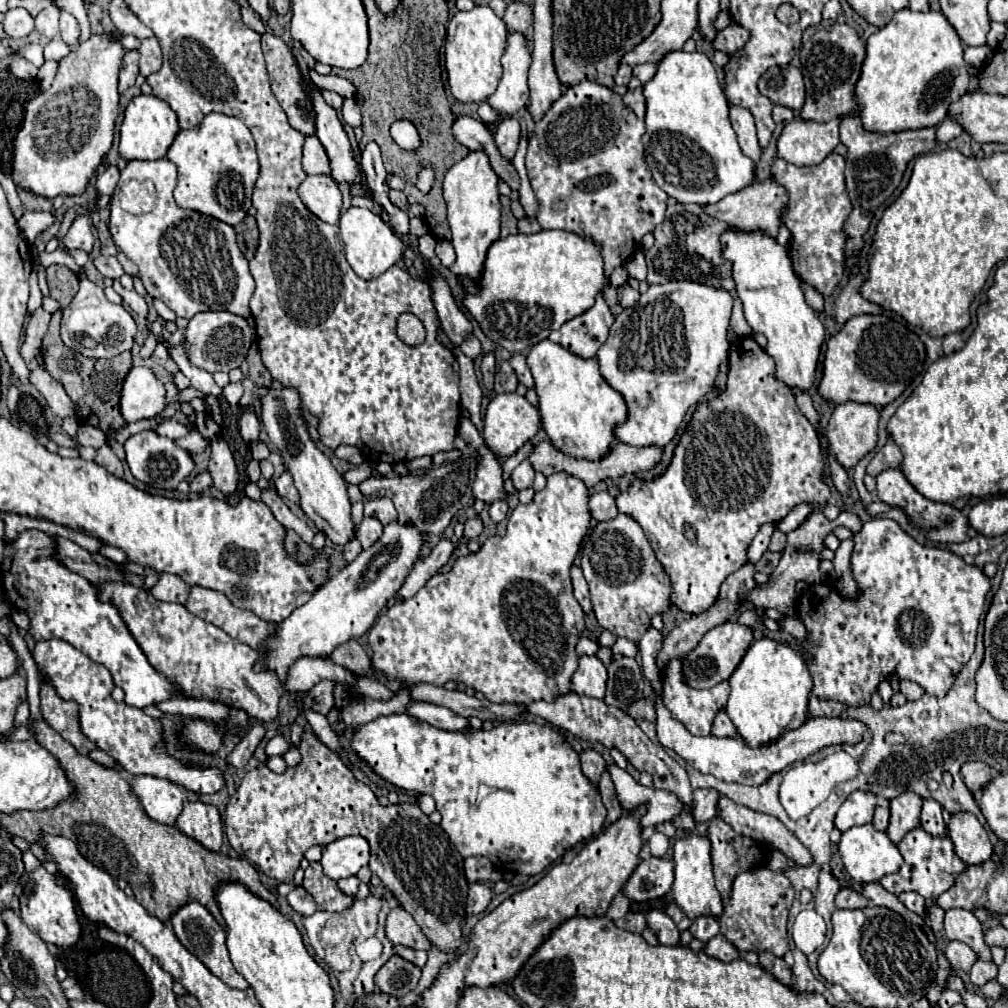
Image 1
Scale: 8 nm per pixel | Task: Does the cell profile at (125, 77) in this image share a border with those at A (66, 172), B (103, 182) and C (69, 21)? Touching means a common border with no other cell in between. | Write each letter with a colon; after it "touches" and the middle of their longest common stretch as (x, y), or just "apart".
A: touches (119, 72)
B: apart
C: apart

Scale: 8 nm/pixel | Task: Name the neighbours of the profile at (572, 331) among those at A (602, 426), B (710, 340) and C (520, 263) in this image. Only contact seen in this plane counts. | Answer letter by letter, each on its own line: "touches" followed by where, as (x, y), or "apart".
A: touches (568, 350)
B: touches (607, 336)
C: touches (575, 315)

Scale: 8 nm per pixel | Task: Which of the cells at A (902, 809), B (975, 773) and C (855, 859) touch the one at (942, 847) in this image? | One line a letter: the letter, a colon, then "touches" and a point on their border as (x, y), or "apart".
A: touches (906, 834)
B: apart
C: touches (900, 866)

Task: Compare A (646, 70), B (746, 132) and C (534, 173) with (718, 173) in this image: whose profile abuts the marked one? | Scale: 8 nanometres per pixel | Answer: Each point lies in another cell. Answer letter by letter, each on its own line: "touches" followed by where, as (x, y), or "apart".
A: touches (653, 75)
B: touches (737, 138)
C: touches (646, 161)

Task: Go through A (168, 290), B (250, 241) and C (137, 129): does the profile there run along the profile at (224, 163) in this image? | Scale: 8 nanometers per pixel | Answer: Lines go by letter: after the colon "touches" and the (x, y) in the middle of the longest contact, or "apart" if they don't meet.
A: touches (188, 208)
B: touches (240, 220)
C: touches (171, 143)

